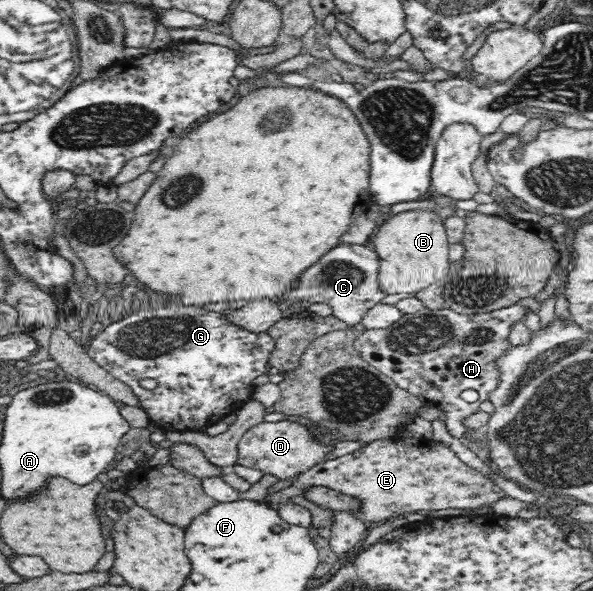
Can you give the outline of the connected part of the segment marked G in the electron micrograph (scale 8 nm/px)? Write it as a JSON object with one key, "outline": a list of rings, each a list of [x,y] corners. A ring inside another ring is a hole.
{"outline":[[[175,302],[167,306],[161,306],[161,308],[134,308],[130,312],[121,312],[117,315],[110,326],[107,326],[99,338],[91,344],[91,350],[89,350],[89,356],[99,365],[102,366],[109,374],[112,374],[113,378],[118,381],[123,382],[131,389],[134,394],[134,398],[138,402],[138,406],[141,407],[147,418],[149,418],[149,424],[153,424],[164,431],[170,430],[171,432],[199,432],[217,424],[220,420],[229,419],[231,415],[235,415],[236,412],[247,404],[247,401],[253,398],[253,392],[255,392],[255,378],[263,376],[263,374],[268,374],[268,369],[270,368],[271,356],[276,348],[275,339],[267,331],[249,331],[245,326],[237,324],[230,318],[229,312],[215,312],[215,310],[207,310],[205,305],[199,306],[185,306],[181,304],[176,304]],[[144,378],[154,378],[157,380],[158,385],[152,390],[145,389],[141,387],[141,380]]]}

